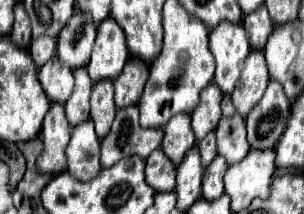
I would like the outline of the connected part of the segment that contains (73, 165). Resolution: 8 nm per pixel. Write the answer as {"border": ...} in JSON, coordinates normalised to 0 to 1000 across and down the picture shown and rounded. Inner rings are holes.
{"border":[[[306,565],[240,593],[220,687],[220,799],[260,846],[299,846],[332,799],[326,762],[326,640],[313,631]]]}

